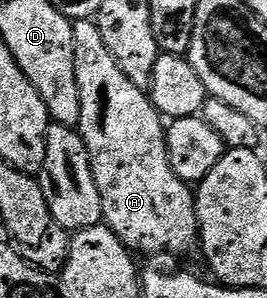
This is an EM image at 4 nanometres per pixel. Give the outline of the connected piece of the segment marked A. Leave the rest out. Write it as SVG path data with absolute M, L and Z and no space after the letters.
M94 19L76 20L74 26L75 73L81 94L81 118L77 131L87 147L107 227L112 228L117 238L121 238L121 242L135 254L144 252L147 256L159 256L162 252L172 252L175 256L183 256L194 248L196 251L199 223L195 194L192 185L179 178L169 162L164 117L151 103L150 95L144 89L133 86L133 82L125 78L121 66L113 62L113 54L109 54L109 46L105 46L105 38L101 38L98 23Z

